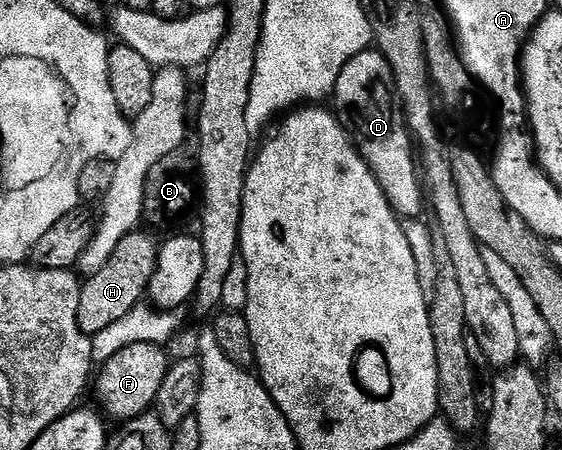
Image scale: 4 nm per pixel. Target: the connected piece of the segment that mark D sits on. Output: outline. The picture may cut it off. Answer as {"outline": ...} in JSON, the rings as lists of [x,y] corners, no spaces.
{"outline":[[[368,50],[357,54],[345,70],[341,70],[341,78],[337,78],[333,111],[351,143],[377,178],[396,216],[403,220],[418,220],[424,215],[423,206],[425,210],[425,184],[421,179],[417,148],[407,126],[407,117],[397,103],[394,82],[393,70],[382,52]]]}

